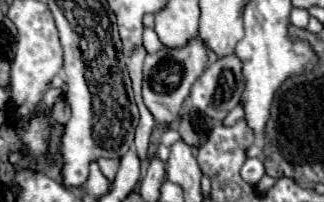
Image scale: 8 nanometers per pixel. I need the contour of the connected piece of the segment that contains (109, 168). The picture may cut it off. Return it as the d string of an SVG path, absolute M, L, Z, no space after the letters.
M97 160L97 162L99 162L101 172L107 176L107 180L113 180L119 168L119 160Z

